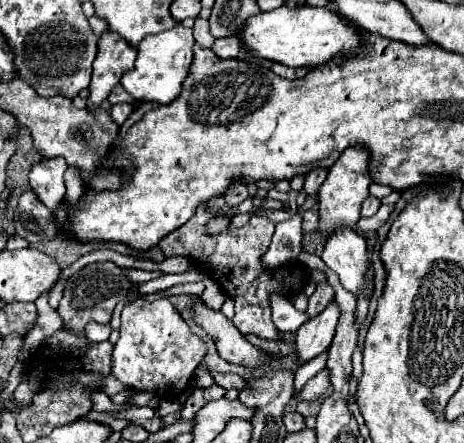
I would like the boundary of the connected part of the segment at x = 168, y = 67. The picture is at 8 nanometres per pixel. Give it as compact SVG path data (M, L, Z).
M181 24L173 26L171 30L159 32L155 36L143 38L143 42L139 44L139 54L137 54L133 70L125 72L121 78L123 88L137 102L159 102L159 104L173 102L173 98L179 96L181 84L189 74L189 66L193 58L193 44L195 44L193 30Z

